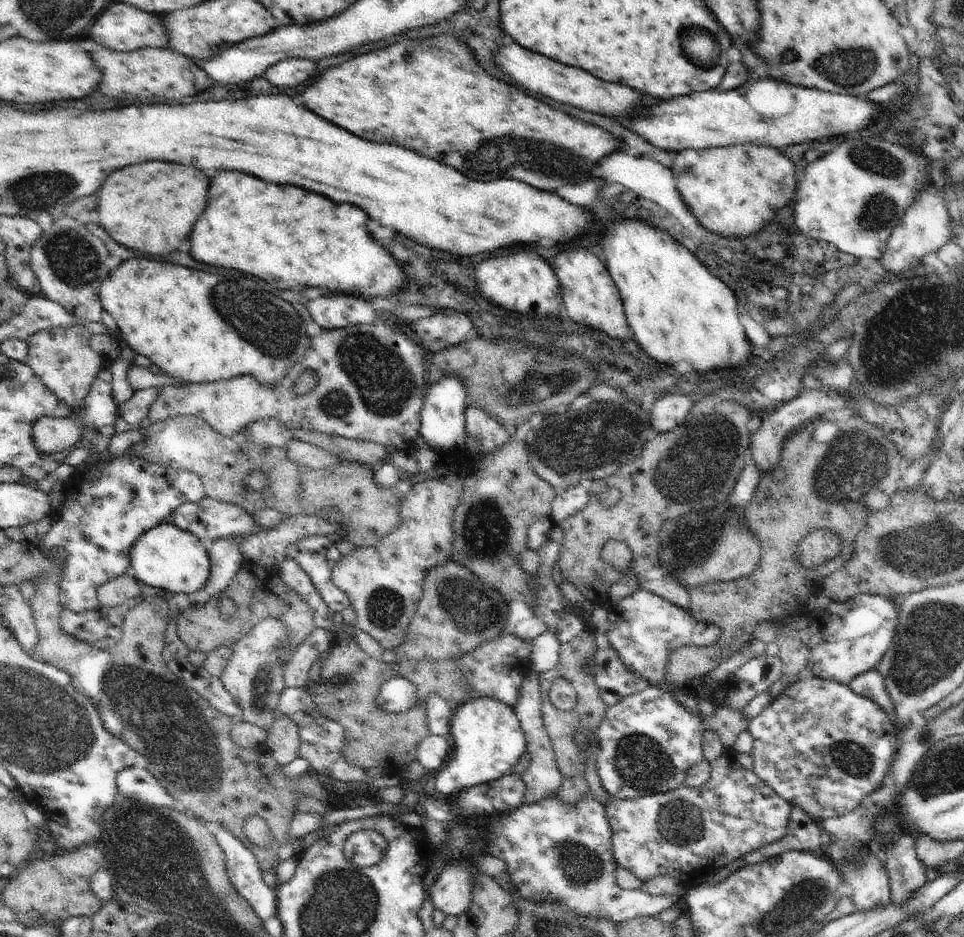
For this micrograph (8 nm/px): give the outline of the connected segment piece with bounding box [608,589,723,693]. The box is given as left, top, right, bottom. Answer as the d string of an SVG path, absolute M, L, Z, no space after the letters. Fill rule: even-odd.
M639 589L615 605L608 614L608 642L632 674L638 674L649 686L668 693L670 688L664 682L664 678L670 654L688 644L711 647L723 635L718 626L696 621L689 611L645 589Z

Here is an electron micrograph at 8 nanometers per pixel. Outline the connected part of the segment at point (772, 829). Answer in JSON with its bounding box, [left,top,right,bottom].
[605,747,792,886]

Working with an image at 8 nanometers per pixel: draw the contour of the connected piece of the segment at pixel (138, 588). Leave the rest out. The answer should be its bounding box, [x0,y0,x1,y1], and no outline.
[98,572,143,608]

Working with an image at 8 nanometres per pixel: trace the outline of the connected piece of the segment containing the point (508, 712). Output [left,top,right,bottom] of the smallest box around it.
[436,698,525,798]

